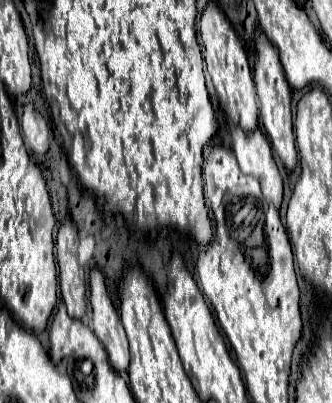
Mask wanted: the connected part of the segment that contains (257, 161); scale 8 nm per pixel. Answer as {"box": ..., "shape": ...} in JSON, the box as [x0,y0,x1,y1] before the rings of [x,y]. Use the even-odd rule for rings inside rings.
{"box":[231,125,283,209],"shape":[[[231,125],[231,135],[233,135],[233,153],[239,161],[241,171],[245,175],[257,177],[261,183],[263,197],[279,209],[283,199],[283,179],[273,161],[267,137],[259,129],[255,129],[253,139],[249,139],[235,125]]]}

